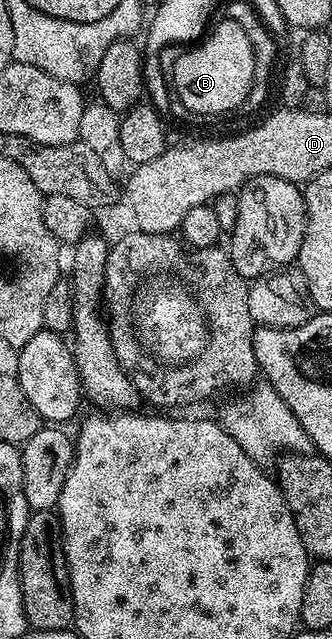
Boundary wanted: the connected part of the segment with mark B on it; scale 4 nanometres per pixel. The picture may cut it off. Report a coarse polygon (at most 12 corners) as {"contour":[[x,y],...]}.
{"contour":[[222,17],[174,64],[193,116],[240,111],[253,86],[247,35]]}

